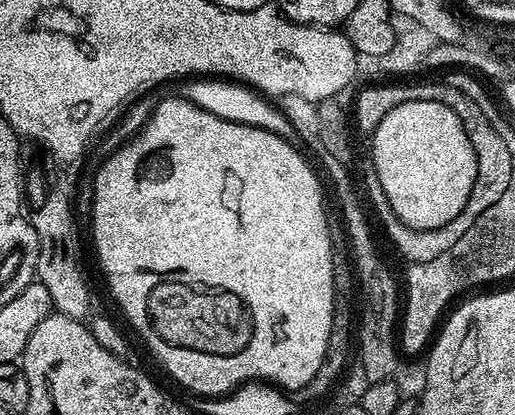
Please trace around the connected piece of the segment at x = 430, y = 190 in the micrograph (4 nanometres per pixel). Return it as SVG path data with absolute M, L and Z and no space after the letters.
M435 99L427 103L407 101L391 109L382 123L378 123L371 137L371 168L381 180L382 191L386 191L386 199L400 221L410 227L443 227L459 215L462 207L466 207L470 187L476 178L476 156L462 127L462 119L458 119L450 107Z

